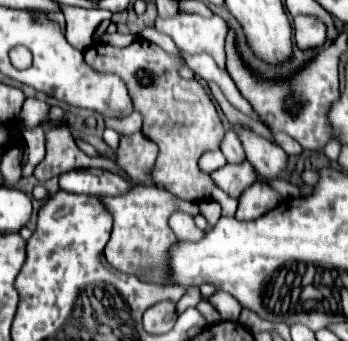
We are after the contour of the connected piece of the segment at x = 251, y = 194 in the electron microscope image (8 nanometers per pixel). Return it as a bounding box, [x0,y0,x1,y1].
[235,182,281,220]

